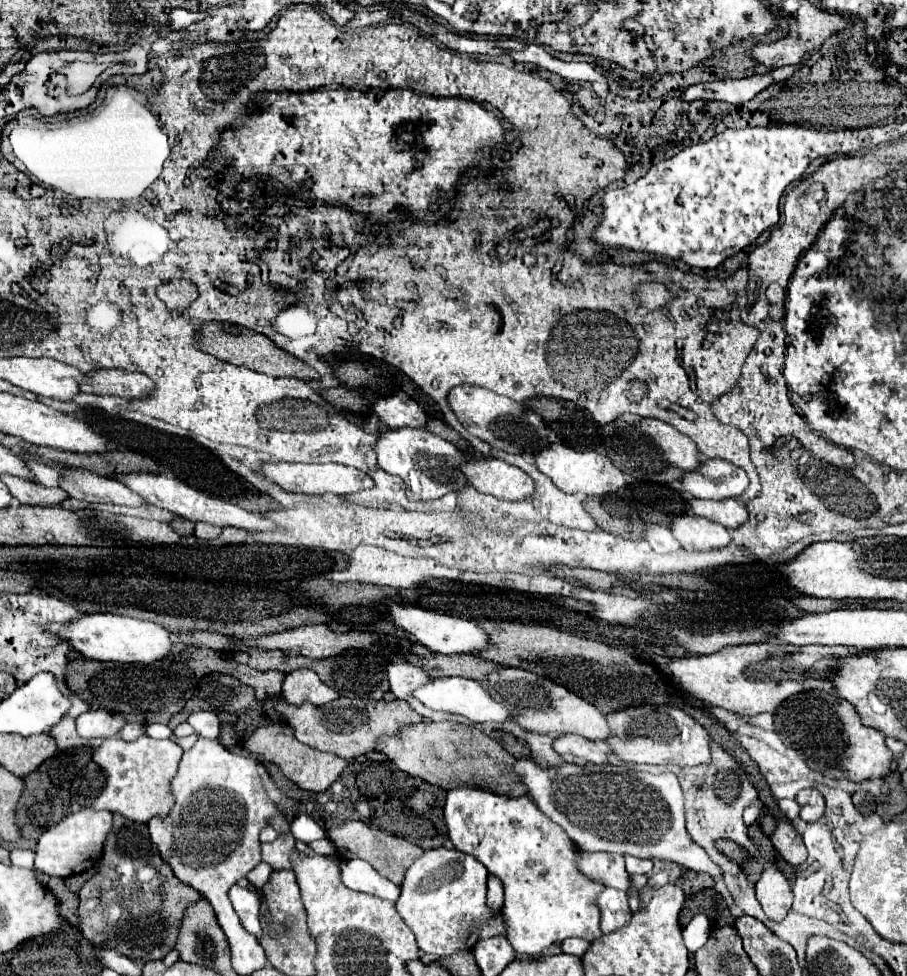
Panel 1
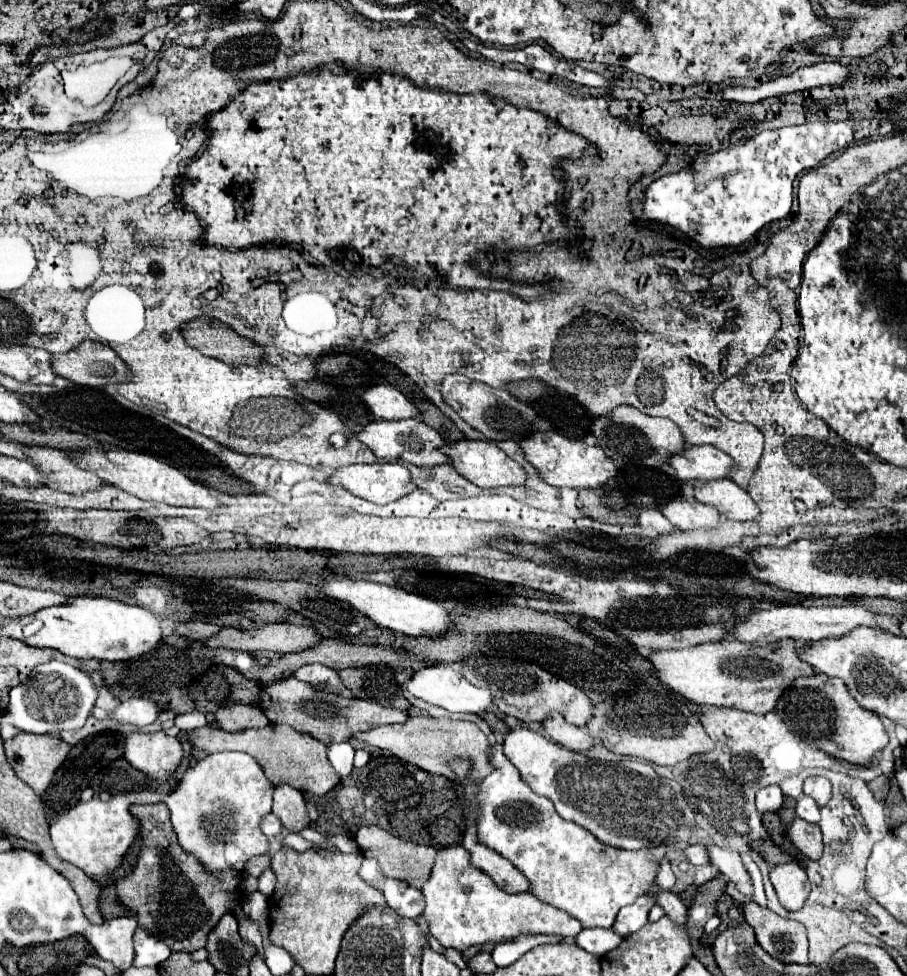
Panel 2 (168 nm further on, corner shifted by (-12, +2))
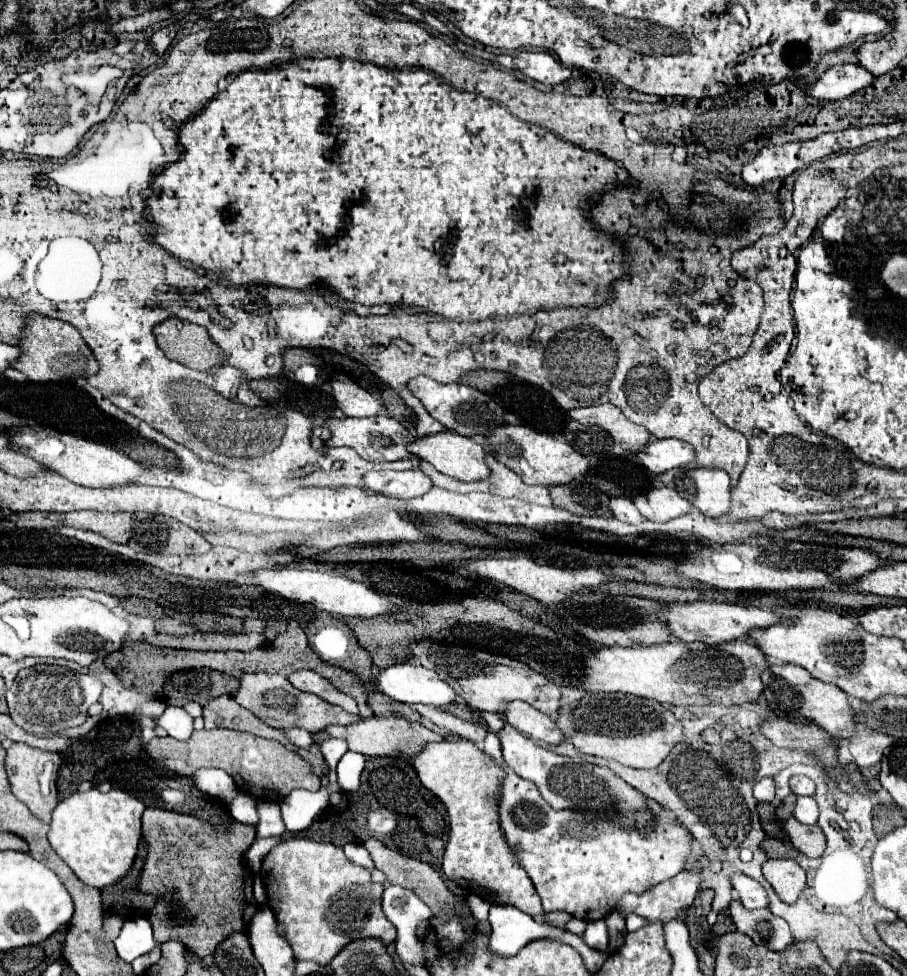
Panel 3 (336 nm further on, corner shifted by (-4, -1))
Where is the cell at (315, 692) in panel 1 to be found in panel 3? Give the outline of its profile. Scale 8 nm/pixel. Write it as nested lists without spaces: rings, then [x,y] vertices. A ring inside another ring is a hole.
[[[308,669],[296,671],[296,673],[292,673],[288,679],[290,679],[290,683],[292,683],[296,689],[300,689],[300,691],[314,693],[314,695],[322,697],[324,701],[332,703],[332,705],[344,707],[348,713],[358,713],[356,701],[354,701],[350,695],[338,691],[328,679],[324,679],[324,677],[318,675],[316,671],[308,671]]]

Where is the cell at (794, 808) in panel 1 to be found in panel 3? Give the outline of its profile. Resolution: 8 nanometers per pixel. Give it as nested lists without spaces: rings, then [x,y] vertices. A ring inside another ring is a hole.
[[[798,797],[794,807],[794,817],[804,825],[814,825],[818,819],[818,805],[814,797]]]

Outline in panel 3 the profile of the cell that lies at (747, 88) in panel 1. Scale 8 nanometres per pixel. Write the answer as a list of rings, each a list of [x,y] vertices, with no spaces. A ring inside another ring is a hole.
[[[834,65],[826,69],[816,81],[804,85],[804,93],[814,99],[836,101],[856,93],[872,81],[874,75],[870,75],[858,65]]]

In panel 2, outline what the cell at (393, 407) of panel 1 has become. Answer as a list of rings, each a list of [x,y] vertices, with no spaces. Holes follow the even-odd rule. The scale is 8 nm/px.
[[[370,386],[368,390],[364,390],[362,400],[370,408],[370,412],[382,420],[402,420],[418,416],[416,406],[394,386]]]

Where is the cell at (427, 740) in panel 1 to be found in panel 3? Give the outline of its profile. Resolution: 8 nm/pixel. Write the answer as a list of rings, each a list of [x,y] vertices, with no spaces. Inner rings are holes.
[[[370,717],[370,719],[362,719],[360,723],[352,723],[350,727],[332,725],[332,727],[326,727],[326,731],[330,733],[330,737],[344,739],[348,743],[350,751],[356,751],[362,755],[406,757],[406,759],[414,759],[428,743],[438,743],[438,741],[448,739],[448,737],[424,727],[422,723],[412,723],[402,717],[388,717],[388,719],[386,717]]]

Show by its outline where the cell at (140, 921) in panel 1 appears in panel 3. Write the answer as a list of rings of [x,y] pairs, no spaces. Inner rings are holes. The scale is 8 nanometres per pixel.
[[[146,807],[142,815],[142,835],[148,845],[148,855],[140,873],[138,891],[156,897],[156,943],[166,943],[170,939],[180,941],[196,957],[208,957],[220,941],[224,941],[232,931],[248,931],[248,923],[256,913],[256,899],[252,895],[252,873],[248,871],[242,853],[256,839],[256,829],[238,823],[232,833],[218,835],[214,827],[192,815],[180,815],[156,807]]]

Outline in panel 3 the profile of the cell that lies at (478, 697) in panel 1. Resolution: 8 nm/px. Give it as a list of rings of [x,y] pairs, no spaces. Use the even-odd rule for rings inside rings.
[[[400,663],[380,671],[376,677],[376,687],[402,703],[424,703],[434,707],[444,707],[450,703],[458,703],[458,693],[444,683],[436,671],[426,669],[422,665]]]

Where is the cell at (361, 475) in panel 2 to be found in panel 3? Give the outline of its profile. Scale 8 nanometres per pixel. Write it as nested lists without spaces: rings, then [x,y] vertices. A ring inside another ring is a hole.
[[[368,471],[364,477],[364,489],[396,499],[412,499],[424,495],[432,481],[420,471]]]

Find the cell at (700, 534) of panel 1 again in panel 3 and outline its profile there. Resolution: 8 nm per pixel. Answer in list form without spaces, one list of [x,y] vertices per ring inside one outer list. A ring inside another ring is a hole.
[[[670,487],[650,489],[646,495],[636,497],[634,505],[646,519],[656,523],[664,523],[668,519],[676,519],[692,511],[692,503],[688,503],[684,497],[678,495],[678,491]]]

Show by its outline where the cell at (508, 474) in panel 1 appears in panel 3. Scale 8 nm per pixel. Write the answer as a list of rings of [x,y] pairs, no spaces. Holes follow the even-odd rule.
[[[452,431],[436,433],[436,435],[430,435],[424,439],[416,439],[414,443],[410,443],[410,453],[418,455],[420,459],[426,459],[440,473],[454,477],[458,481],[464,481],[464,483],[484,481],[490,477],[490,467],[486,463],[486,453],[482,451],[482,447],[478,443],[474,443],[470,437],[462,437],[462,435],[452,433]]]

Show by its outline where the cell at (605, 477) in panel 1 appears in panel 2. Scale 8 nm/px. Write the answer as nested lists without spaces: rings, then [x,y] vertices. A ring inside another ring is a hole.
[[[556,430],[534,432],[528,440],[520,442],[524,458],[538,470],[540,478],[550,486],[566,488],[596,488],[616,476],[614,462],[598,446],[588,446],[584,440],[562,436]]]

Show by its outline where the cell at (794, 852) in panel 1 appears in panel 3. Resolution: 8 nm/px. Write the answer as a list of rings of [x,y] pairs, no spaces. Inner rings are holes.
[[[792,817],[786,821],[784,827],[786,827],[786,833],[788,833],[792,845],[806,857],[820,857],[824,853],[824,847],[826,847],[824,833],[820,831],[818,825],[808,827]]]

